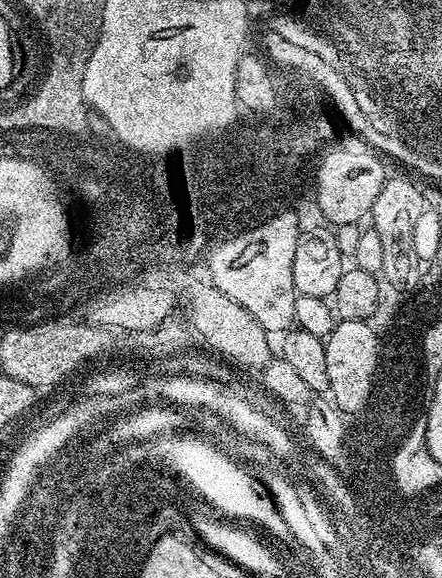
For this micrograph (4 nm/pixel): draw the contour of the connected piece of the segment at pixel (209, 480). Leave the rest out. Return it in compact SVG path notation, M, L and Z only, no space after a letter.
M179 434L171 444L166 444L169 465L176 466L177 469L182 468L186 475L190 476L190 479L194 480L207 496L210 496L211 500L221 504L222 508L226 508L226 512L238 512L238 516L254 516L254 523L262 520L262 530L271 532L276 539L280 540L278 542L294 540L292 530L288 528L288 523L284 522L280 510L263 481L258 476L254 477L249 467L239 464L229 454L201 435L186 435Z

